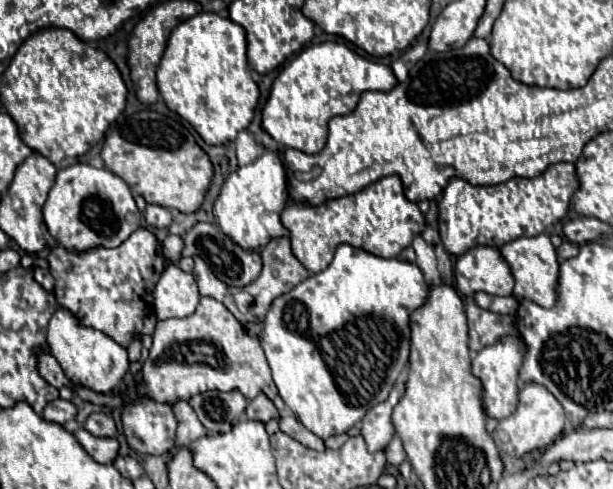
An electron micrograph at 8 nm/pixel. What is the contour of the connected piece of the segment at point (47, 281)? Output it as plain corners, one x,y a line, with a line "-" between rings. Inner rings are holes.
43,269
43,274
42,271
35,271
35,280
45,288
48,292
53,293
53,288
55,286
55,280
51,276
50,272
46,269

